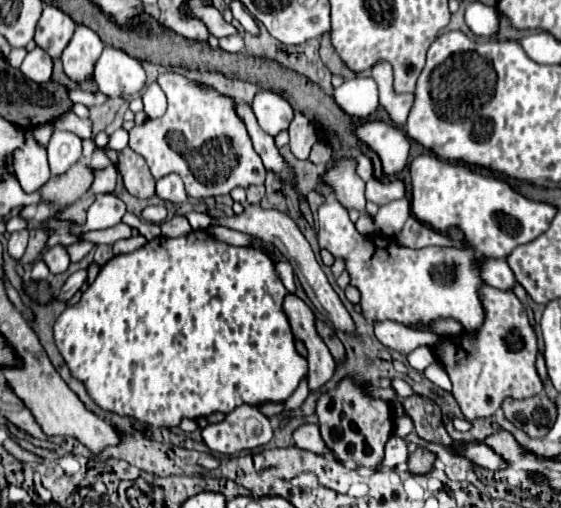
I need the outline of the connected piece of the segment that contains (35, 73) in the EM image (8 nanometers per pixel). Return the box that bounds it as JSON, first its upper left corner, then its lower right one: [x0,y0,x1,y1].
[20,47,52,83]

